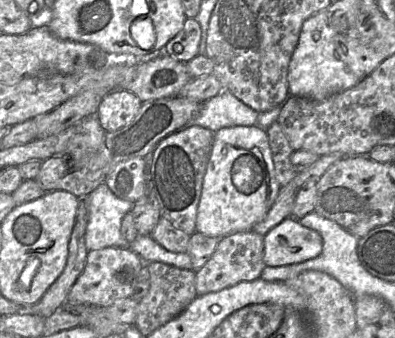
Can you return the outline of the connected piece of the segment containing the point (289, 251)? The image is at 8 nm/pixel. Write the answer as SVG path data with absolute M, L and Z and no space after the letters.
M288 217L268 231L264 236L263 261L269 267L281 267L302 263L320 255L323 248L321 235L302 226L297 219Z

